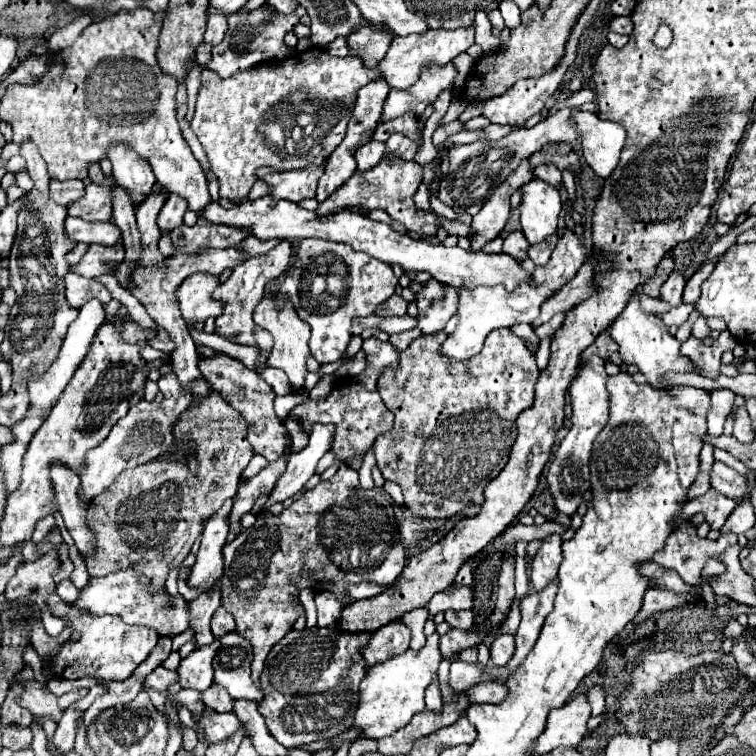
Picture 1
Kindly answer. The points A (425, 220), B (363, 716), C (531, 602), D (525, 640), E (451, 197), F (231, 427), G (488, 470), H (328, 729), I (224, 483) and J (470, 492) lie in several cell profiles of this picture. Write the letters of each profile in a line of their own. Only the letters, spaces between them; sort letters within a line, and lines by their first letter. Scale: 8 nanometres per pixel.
A
B
C D
E
F I
G J
H

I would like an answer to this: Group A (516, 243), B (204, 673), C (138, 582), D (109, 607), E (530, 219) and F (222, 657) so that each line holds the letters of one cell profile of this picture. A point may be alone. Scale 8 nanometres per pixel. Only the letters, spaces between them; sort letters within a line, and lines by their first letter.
A
B
C D
E
F

